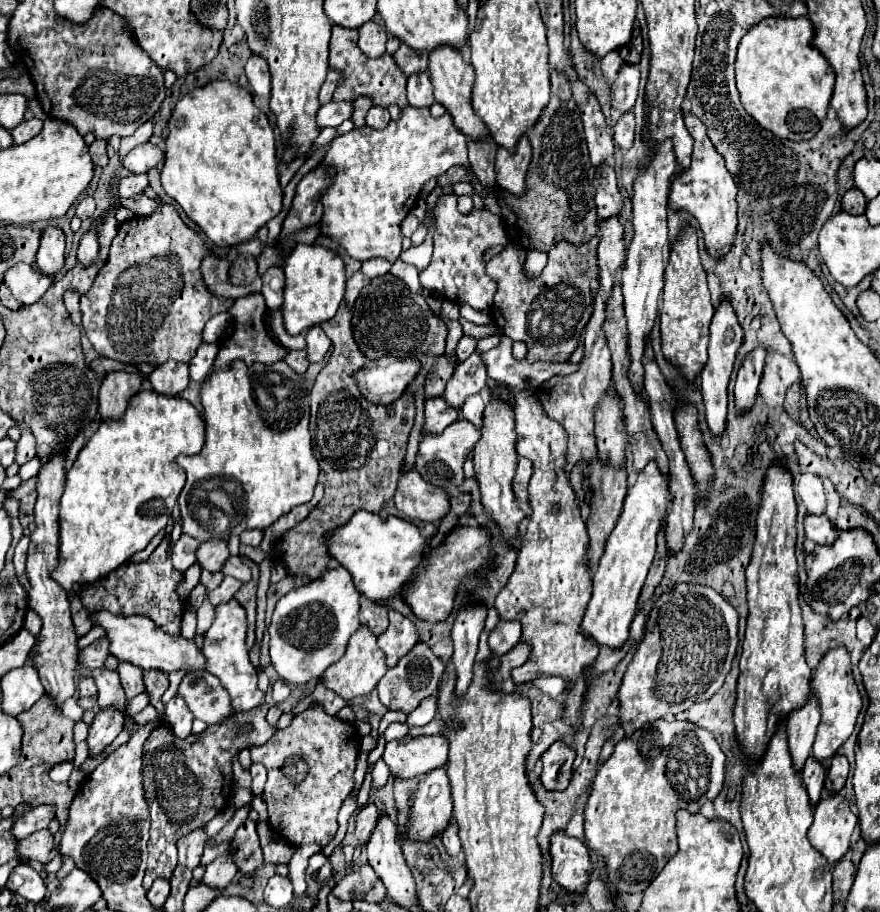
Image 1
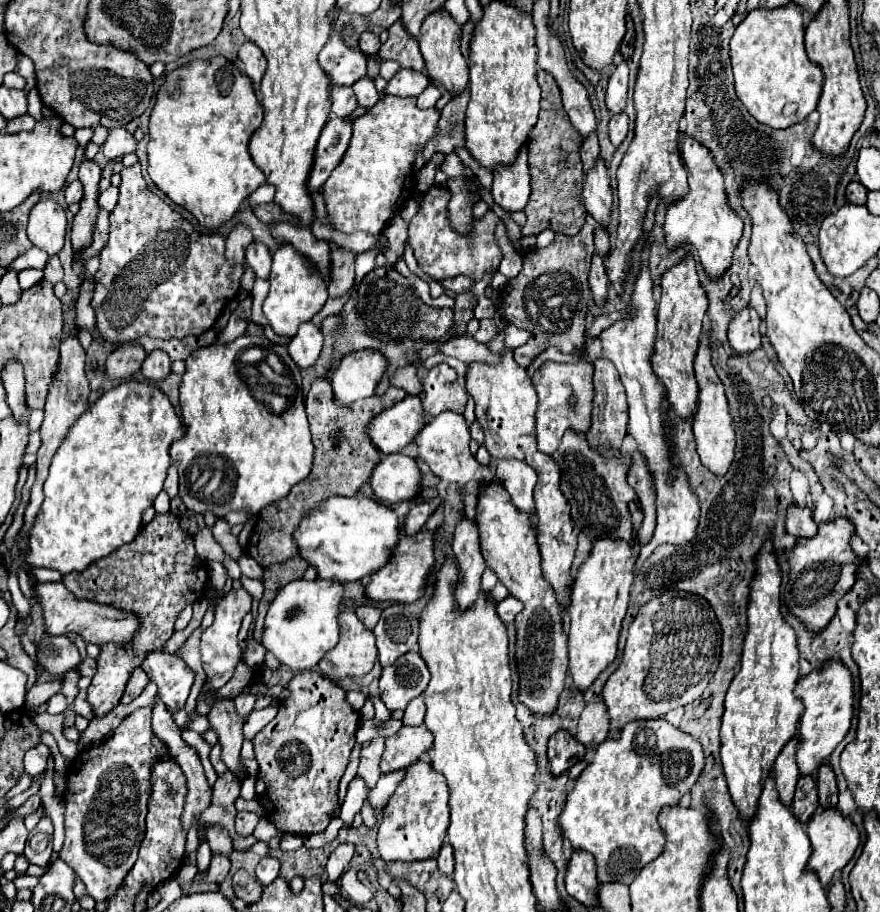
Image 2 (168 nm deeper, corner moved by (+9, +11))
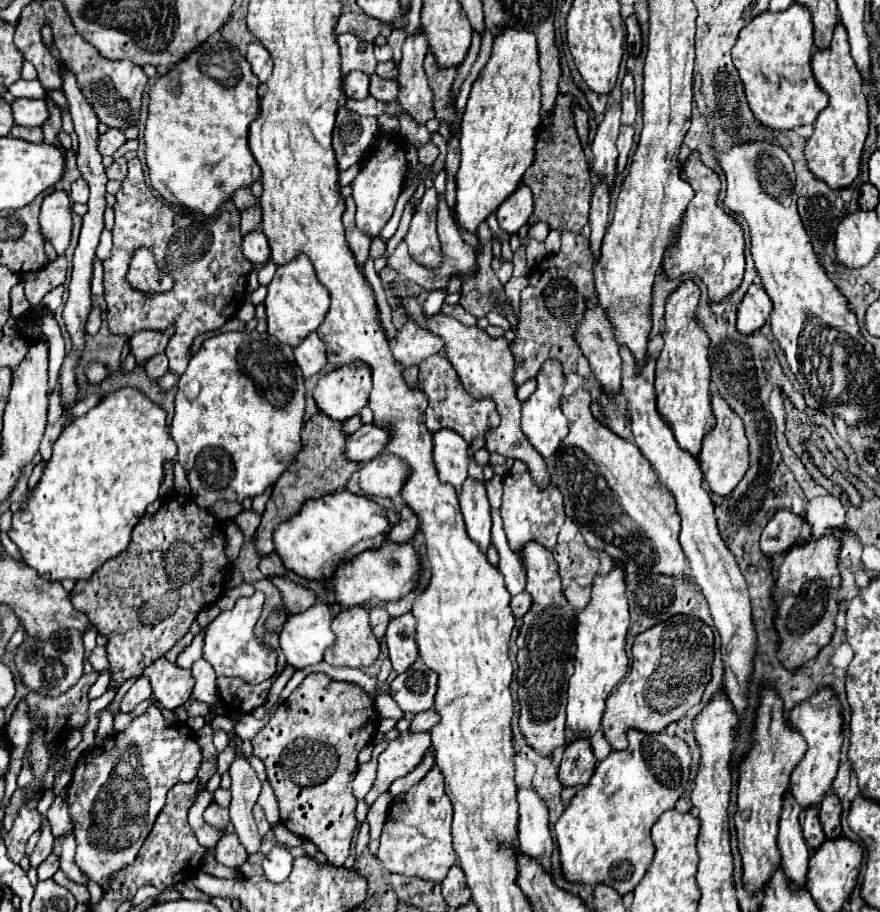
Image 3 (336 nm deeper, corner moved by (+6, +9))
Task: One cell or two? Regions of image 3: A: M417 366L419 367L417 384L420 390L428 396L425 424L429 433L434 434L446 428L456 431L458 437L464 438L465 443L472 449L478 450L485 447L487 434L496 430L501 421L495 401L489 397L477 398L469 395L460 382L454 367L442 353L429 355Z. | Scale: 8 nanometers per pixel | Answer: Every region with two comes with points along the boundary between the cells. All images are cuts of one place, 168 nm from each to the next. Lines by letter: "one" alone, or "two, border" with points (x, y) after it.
A: one

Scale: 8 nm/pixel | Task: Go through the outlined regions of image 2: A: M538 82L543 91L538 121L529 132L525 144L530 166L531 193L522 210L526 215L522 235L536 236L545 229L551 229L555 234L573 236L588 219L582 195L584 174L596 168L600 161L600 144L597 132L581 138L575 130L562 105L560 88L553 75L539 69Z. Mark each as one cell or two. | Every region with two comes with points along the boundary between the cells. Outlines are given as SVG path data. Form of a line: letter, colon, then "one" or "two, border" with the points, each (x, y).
A: two, border (583, 138), (580, 144), (579, 157), (581, 169), (584, 173)

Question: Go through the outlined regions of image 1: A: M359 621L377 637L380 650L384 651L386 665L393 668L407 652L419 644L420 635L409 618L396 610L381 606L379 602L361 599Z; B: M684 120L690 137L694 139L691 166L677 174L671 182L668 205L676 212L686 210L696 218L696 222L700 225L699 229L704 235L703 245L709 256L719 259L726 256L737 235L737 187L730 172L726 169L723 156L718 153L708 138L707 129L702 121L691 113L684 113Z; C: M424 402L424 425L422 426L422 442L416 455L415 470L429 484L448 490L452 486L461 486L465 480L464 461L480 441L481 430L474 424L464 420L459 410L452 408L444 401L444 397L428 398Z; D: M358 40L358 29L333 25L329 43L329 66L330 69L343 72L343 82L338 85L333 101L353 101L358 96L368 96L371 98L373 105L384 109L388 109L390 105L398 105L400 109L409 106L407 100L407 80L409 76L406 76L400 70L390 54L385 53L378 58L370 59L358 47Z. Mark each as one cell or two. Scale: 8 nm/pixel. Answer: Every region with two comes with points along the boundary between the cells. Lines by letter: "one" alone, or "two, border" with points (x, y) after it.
A: two, border (389, 609), (388, 625), (377, 637)
B: one
C: two, border (459, 416), (441, 432), (427, 432), (424, 435)
D: one

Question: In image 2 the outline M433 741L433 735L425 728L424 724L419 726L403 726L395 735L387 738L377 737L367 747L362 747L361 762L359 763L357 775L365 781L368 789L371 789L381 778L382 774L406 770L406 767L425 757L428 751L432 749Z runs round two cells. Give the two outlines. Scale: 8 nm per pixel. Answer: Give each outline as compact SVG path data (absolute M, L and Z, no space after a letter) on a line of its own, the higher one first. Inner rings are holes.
M424 724L401 727L395 735L385 738L380 760L381 774L406 770L406 767L428 754L433 741L433 735Z
M381 736L373 739L367 747L362 747L357 775L365 781L368 789L373 788L381 778L380 760L384 751L384 744L385 738Z

